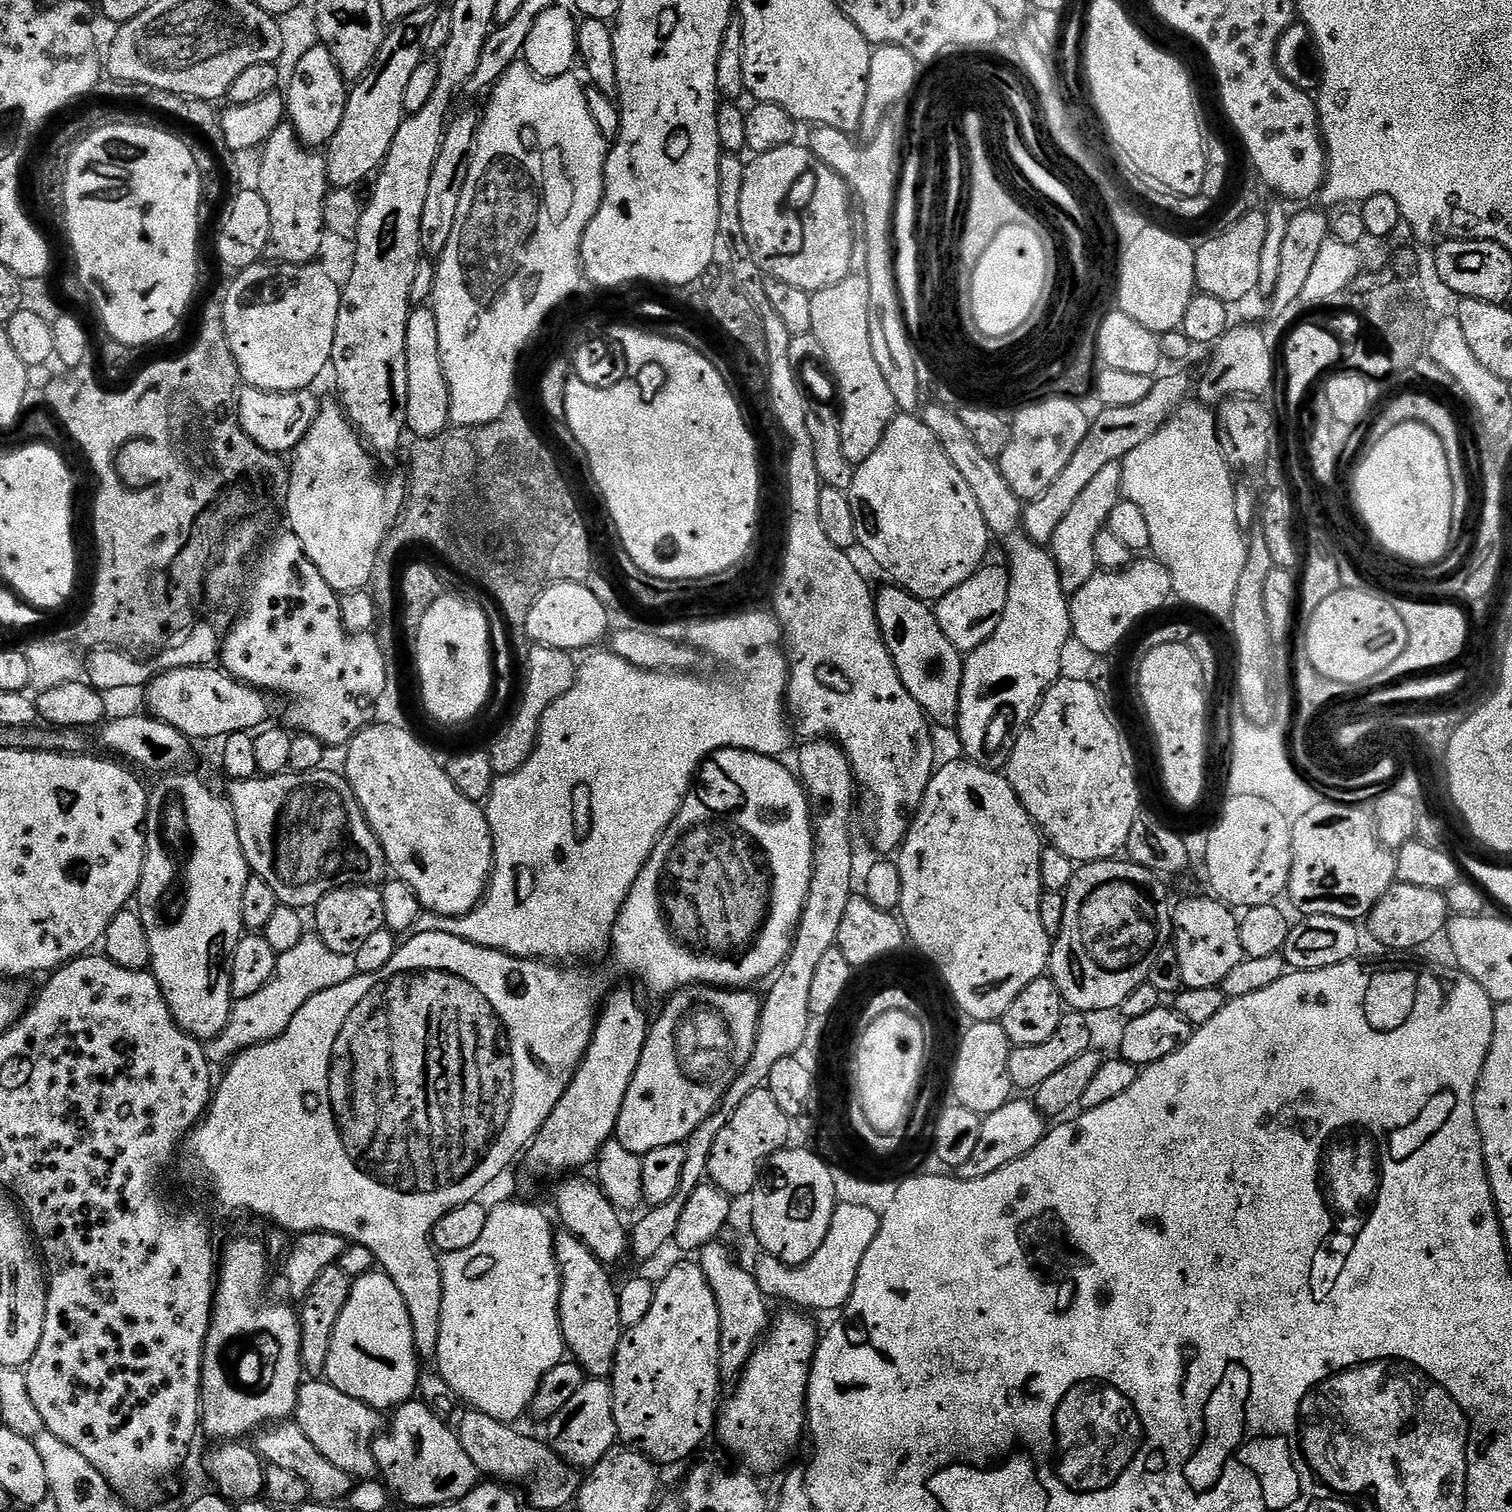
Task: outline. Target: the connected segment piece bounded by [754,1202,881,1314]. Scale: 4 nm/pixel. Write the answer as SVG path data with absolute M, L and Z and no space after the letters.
M837 1203L823 1246L804 1264L785 1266L778 1258L765 1255L764 1260L758 1261L754 1267L758 1290L762 1290L762 1294L773 1301L785 1300L788 1303L785 1305L809 1313L839 1313L848 1303L850 1294L854 1294L858 1266L862 1266L862 1258L866 1258L866 1250L870 1250L870 1242L874 1242L880 1229L881 1213L875 1212L870 1204Z

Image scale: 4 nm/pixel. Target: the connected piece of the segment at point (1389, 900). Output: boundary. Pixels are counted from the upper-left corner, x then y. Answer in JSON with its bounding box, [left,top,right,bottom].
[1366,882,1449,952]

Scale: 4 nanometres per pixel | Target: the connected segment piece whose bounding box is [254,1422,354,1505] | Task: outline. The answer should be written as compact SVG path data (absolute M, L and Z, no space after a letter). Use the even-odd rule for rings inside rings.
M294 1422L273 1423L265 1427L256 1438L254 1447L265 1465L298 1474L298 1478L306 1482L308 1495L315 1503L335 1505L352 1491L353 1477L348 1476L346 1470L338 1470L338 1466L334 1466L334 1462L330 1462L330 1458L326 1458L326 1454L322 1454L322 1450L318 1450L318 1446L314 1446L314 1442L310 1442L310 1438L306 1438L306 1434L302 1434L302 1430Z

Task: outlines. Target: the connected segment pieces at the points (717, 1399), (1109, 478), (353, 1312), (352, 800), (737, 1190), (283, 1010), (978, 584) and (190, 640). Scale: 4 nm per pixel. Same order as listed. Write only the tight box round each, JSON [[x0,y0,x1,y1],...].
[[610,1263,721,1465],[1050,463,1123,593],[323,1270,421,1410],[226,770,385,910],[707,1086,790,1198],[207,935,353,1066],[934,563,1010,654],[86,626,222,693]]

